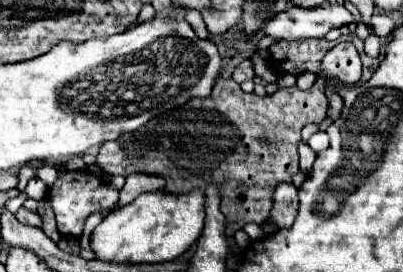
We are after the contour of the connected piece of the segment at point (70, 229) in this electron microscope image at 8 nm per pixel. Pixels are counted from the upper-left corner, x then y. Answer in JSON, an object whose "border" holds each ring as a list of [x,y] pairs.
{"border":[[[68,171],[68,173],[60,173],[56,183],[50,187],[48,191],[50,203],[54,207],[56,213],[56,223],[58,223],[58,231],[62,235],[70,235],[70,237],[80,237],[83,234],[84,221],[90,213],[98,211],[100,207],[112,209],[118,201],[118,191],[106,187],[104,181],[100,181],[96,175],[92,173],[80,173],[80,171]]]}

